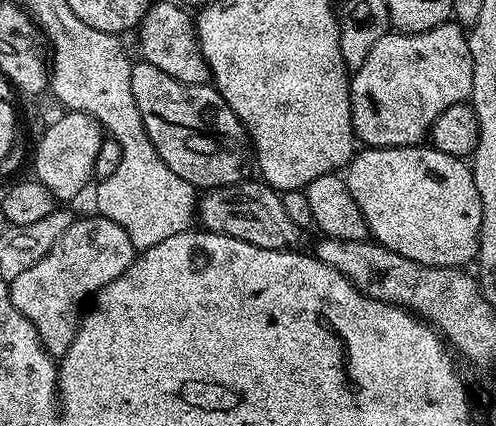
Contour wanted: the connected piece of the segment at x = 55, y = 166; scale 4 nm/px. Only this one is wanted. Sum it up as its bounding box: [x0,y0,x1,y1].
[34,110,105,202]

